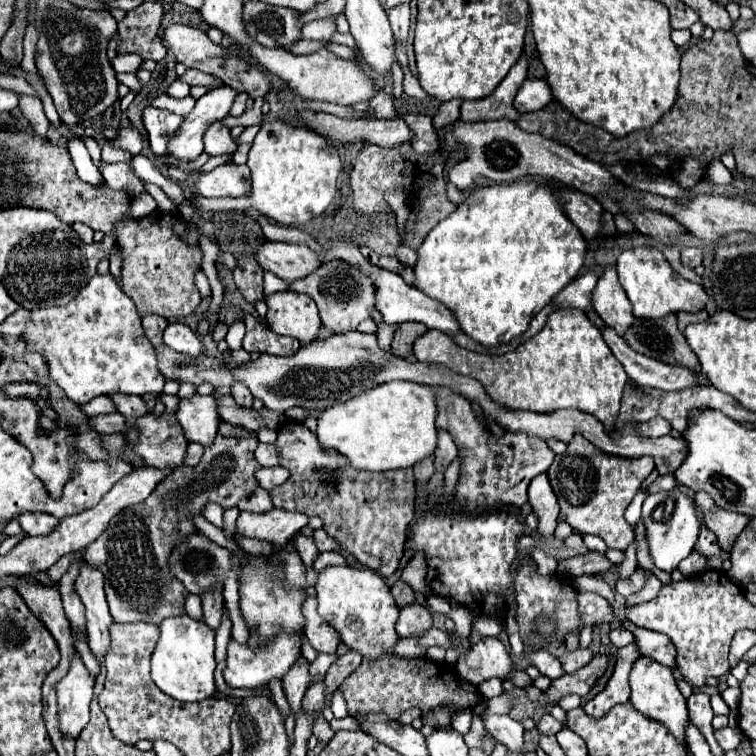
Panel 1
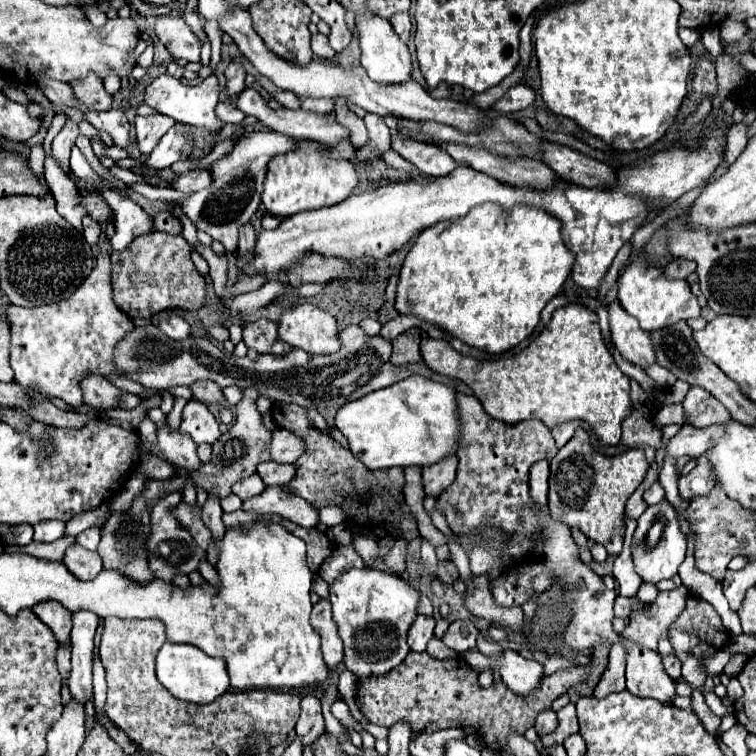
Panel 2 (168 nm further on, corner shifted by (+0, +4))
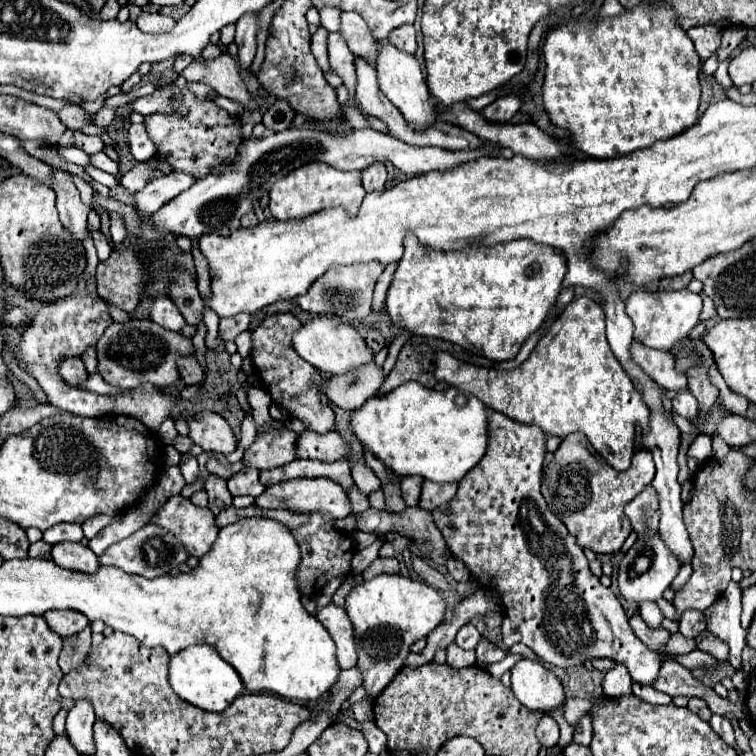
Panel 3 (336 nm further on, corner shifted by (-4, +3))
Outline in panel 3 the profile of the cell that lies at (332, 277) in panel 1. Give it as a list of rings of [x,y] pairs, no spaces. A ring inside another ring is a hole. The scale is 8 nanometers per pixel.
[[[238,314],[232,318],[222,318],[220,326],[218,326],[218,336],[224,342],[234,340],[240,332],[244,332],[248,328],[248,322],[250,322],[250,314]]]

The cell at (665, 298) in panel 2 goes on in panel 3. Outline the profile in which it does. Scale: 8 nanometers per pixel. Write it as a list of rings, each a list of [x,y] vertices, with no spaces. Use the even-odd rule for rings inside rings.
[[[690,290],[678,292],[634,292],[626,302],[626,314],[634,322],[634,340],[656,350],[674,350],[684,338],[688,338],[690,330],[698,324],[698,316],[702,310],[700,294],[692,294]]]

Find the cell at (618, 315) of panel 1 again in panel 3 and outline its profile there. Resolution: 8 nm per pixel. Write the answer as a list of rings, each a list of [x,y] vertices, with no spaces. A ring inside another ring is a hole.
[[[638,342],[632,344],[634,362],[664,390],[686,388],[686,376],[676,370],[674,356],[670,352],[658,352],[654,348],[642,348]]]

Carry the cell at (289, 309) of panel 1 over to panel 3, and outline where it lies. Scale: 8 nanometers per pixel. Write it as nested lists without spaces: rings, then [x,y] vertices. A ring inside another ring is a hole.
[[[318,316],[318,318],[312,318],[308,324],[304,324],[294,334],[292,340],[294,340],[296,352],[306,362],[310,362],[320,372],[328,372],[328,374],[334,374],[334,376],[348,374],[350,370],[354,370],[358,366],[366,366],[366,364],[370,364],[374,360],[374,352],[368,348],[366,340],[358,334],[358,330],[354,330],[348,324],[342,324],[334,316]]]

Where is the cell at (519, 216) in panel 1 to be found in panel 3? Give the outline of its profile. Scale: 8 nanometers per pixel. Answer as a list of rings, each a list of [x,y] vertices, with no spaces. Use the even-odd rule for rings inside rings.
[[[407,234],[404,249],[386,296],[386,312],[392,324],[408,330],[412,336],[440,338],[458,344],[494,362],[516,358],[526,336],[542,326],[550,306],[560,294],[560,286],[568,268],[560,250],[530,240],[504,242],[496,246],[474,246],[464,248],[462,252],[430,252],[418,244],[413,234]]]

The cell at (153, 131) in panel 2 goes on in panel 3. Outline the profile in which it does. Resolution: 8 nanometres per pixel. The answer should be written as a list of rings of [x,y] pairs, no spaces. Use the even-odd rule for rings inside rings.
[[[132,124],[130,126],[130,130],[128,130],[128,142],[130,142],[132,156],[138,162],[146,162],[146,160],[150,160],[156,154],[152,140],[146,136],[144,124]]]

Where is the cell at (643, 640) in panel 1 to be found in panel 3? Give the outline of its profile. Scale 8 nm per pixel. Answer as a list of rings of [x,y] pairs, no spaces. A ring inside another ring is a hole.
[[[666,660],[660,668],[658,678],[652,682],[652,688],[664,692],[668,696],[686,696],[686,698],[702,698],[714,714],[720,716],[736,716],[738,720],[748,716],[748,708],[744,702],[732,704],[728,698],[720,698],[710,686],[702,684],[692,676],[692,672],[678,662]]]

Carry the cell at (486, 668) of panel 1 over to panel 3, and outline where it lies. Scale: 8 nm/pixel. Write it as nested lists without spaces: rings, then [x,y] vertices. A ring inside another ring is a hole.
[[[520,660],[512,666],[512,690],[530,712],[552,714],[564,704],[562,682],[554,672],[534,660]]]

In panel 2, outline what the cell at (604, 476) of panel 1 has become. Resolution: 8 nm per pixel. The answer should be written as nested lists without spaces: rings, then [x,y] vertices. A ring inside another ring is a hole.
[[[576,429],[574,437],[562,449],[558,449],[556,457],[550,461],[550,495],[548,495],[550,515],[554,521],[562,521],[570,527],[578,527],[588,539],[602,543],[610,555],[618,555],[622,551],[622,541],[624,541],[624,507],[628,497],[644,481],[646,471],[648,471],[648,461],[642,449],[628,449],[620,455],[606,457],[592,447],[590,437],[584,429]]]

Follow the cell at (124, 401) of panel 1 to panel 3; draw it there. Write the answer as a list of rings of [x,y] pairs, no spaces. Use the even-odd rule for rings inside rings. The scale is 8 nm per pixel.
[[[74,356],[74,358],[64,358],[64,360],[60,360],[60,362],[62,362],[62,364],[58,366],[60,376],[62,376],[70,386],[82,386],[82,384],[86,382],[88,372],[86,372],[86,368],[84,368],[84,364],[82,364],[82,360],[80,360],[78,356]]]

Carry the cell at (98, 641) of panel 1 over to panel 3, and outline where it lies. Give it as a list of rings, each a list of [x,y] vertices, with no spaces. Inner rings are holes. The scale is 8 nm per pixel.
[[[58,542],[52,546],[52,560],[60,568],[76,570],[76,572],[96,572],[98,556],[80,542]]]

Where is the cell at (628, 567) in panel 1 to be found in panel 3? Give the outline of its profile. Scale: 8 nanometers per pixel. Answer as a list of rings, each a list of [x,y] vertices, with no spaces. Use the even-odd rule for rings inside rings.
[[[490,412],[490,444],[488,444],[488,450],[486,450],[486,456],[480,460],[480,464],[470,472],[470,476],[464,476],[464,480],[458,484],[458,492],[456,496],[444,504],[444,506],[438,506],[432,516],[434,516],[434,522],[436,526],[440,528],[442,536],[446,538],[446,544],[448,544],[448,550],[452,552],[452,556],[456,560],[460,560],[468,570],[470,574],[480,580],[484,584],[484,590],[492,590],[492,592],[498,592],[500,594],[500,600],[502,600],[502,614],[504,614],[504,620],[502,620],[502,640],[504,644],[510,648],[518,642],[526,644],[528,648],[532,648],[544,662],[548,664],[554,664],[558,668],[574,668],[574,666],[580,666],[584,664],[586,660],[594,660],[594,658],[610,658],[614,662],[620,662],[628,668],[630,676],[634,682],[638,684],[644,684],[644,686],[650,686],[654,682],[654,678],[658,678],[658,668],[662,666],[662,660],[660,660],[660,654],[648,650],[642,640],[638,640],[638,636],[632,632],[630,624],[628,624],[628,616],[620,604],[620,600],[616,598],[616,594],[610,590],[610,588],[604,588],[600,584],[600,580],[590,572],[588,568],[588,560],[584,556],[584,550],[578,548],[578,544],[574,544],[574,536],[570,536],[570,532],[566,532],[566,526],[550,512],[546,500],[542,498],[542,492],[540,492],[540,482],[542,482],[542,462],[544,462],[544,440],[546,440],[546,434],[538,432],[538,428],[530,428],[526,424],[518,424],[514,420],[508,420],[506,416],[498,414],[498,412]]]

